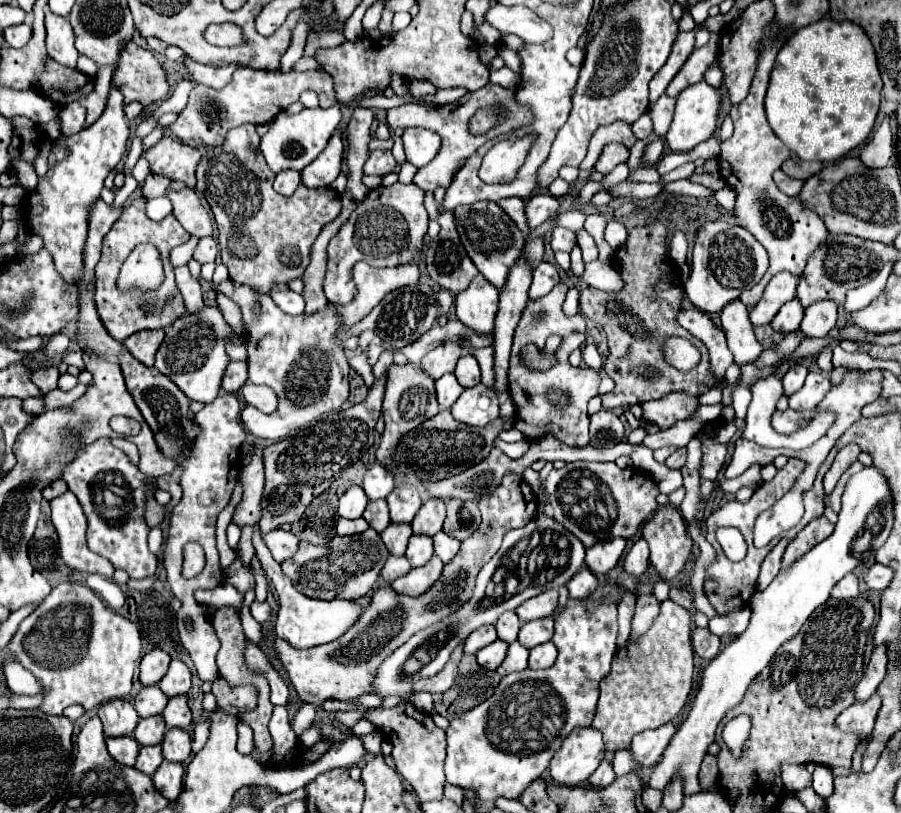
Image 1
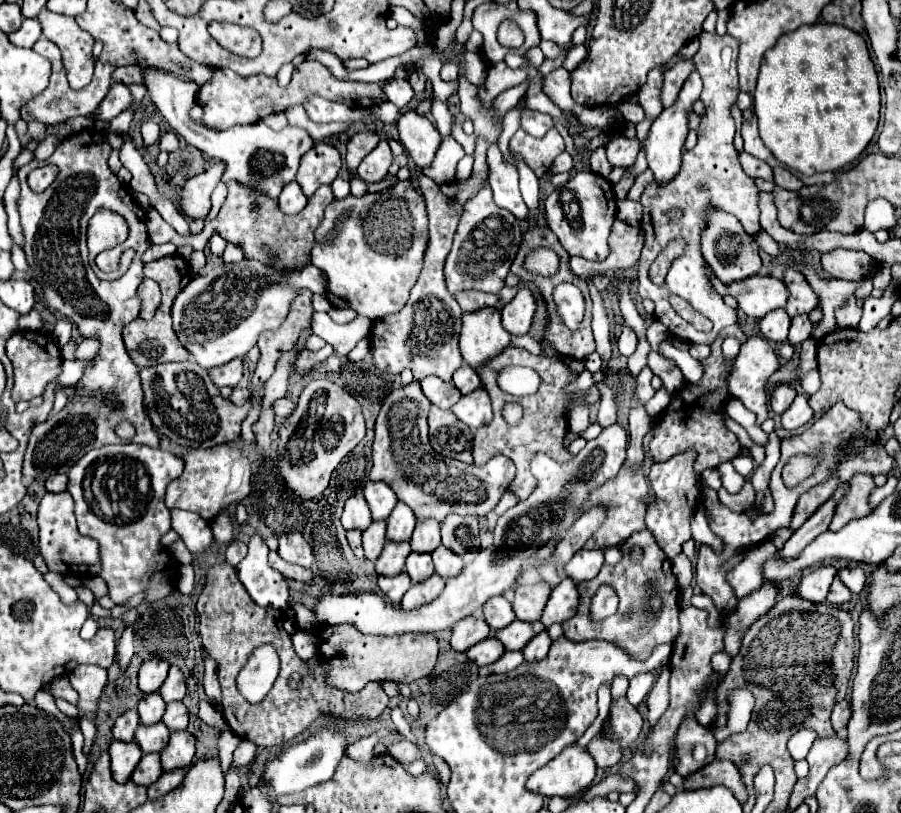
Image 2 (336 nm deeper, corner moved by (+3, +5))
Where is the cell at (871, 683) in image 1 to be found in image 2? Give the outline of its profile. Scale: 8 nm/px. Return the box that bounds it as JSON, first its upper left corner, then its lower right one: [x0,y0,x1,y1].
[832,700,852,732]

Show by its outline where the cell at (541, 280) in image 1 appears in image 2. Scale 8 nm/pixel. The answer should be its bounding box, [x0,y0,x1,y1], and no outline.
[502,286,538,336]

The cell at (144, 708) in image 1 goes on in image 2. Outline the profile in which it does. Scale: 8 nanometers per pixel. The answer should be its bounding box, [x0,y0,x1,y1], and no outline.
[138,692,166,724]

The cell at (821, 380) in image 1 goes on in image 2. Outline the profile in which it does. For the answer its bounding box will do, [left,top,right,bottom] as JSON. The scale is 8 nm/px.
[782,394,814,430]

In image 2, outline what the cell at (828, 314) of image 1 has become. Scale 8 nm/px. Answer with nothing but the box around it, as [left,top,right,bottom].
[788,314,814,346]

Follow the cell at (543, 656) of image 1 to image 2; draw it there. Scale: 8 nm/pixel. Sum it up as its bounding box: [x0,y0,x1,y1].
[522,632,552,662]

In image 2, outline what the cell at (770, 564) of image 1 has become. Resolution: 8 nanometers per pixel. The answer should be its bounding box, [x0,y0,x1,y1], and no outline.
[728,540,776,598]

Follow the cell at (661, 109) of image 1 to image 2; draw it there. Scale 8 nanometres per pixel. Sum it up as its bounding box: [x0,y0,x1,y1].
[618,102,646,124]

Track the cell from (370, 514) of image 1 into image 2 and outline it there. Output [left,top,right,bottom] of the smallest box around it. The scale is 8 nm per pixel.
[362,520,386,560]

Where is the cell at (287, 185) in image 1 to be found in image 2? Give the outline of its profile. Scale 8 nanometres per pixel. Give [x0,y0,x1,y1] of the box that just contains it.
[278,182,308,214]

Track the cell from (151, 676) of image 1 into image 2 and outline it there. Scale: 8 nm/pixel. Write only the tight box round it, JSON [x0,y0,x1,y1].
[138,658,170,694]

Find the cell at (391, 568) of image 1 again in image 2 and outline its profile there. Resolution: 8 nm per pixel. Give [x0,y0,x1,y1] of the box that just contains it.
[378,572,412,606]

